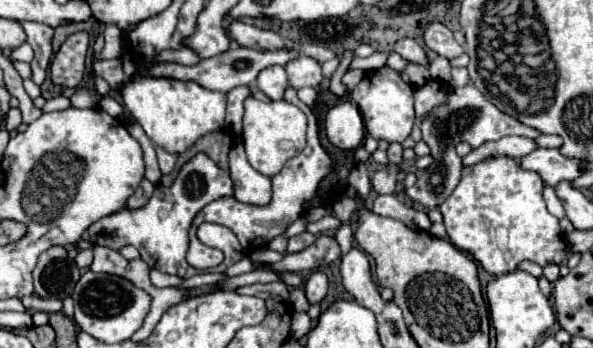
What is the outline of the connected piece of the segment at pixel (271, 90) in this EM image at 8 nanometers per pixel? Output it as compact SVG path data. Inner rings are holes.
M272 65L272 67L266 67L260 71L256 83L258 83L260 91L264 91L272 101L276 101L276 99L282 99L284 91L288 87L288 77L286 77L284 67Z

